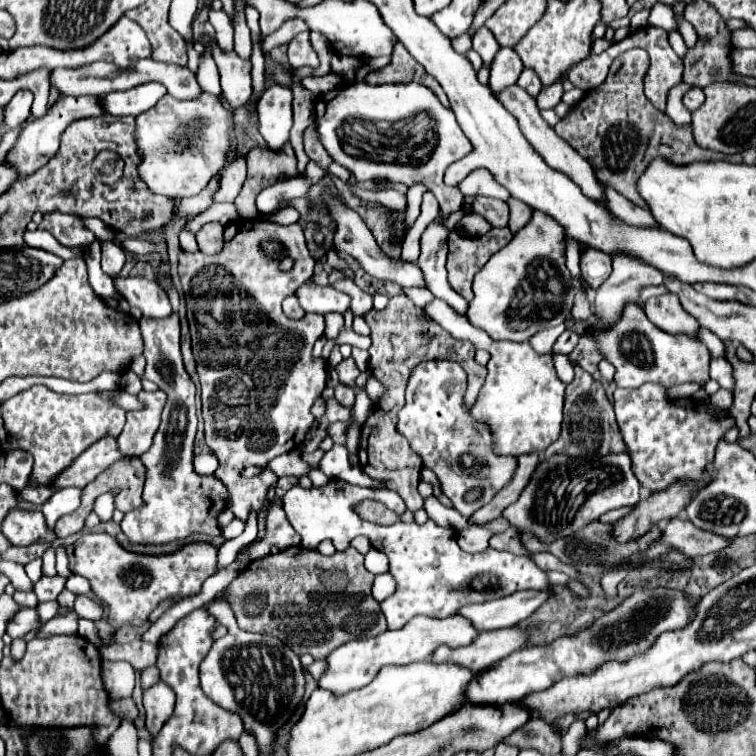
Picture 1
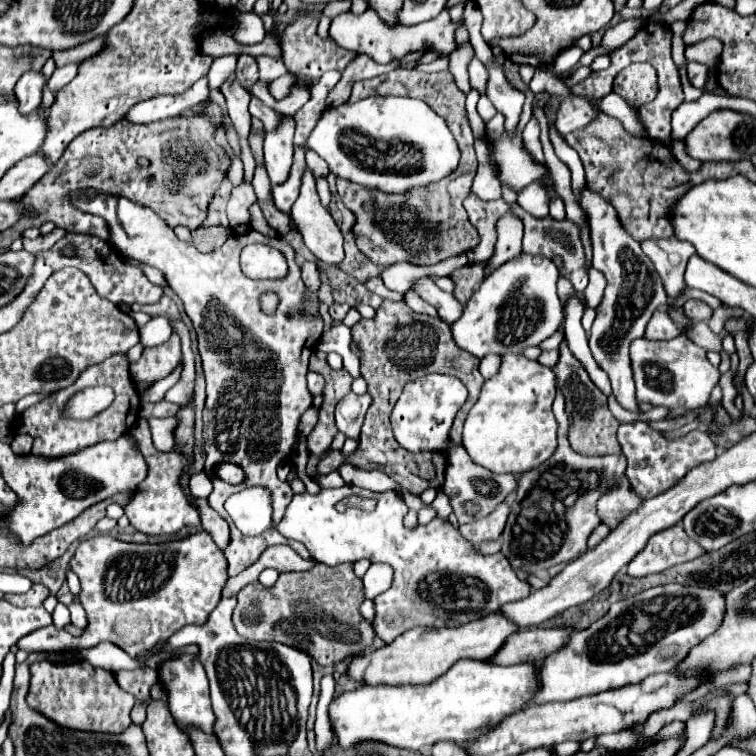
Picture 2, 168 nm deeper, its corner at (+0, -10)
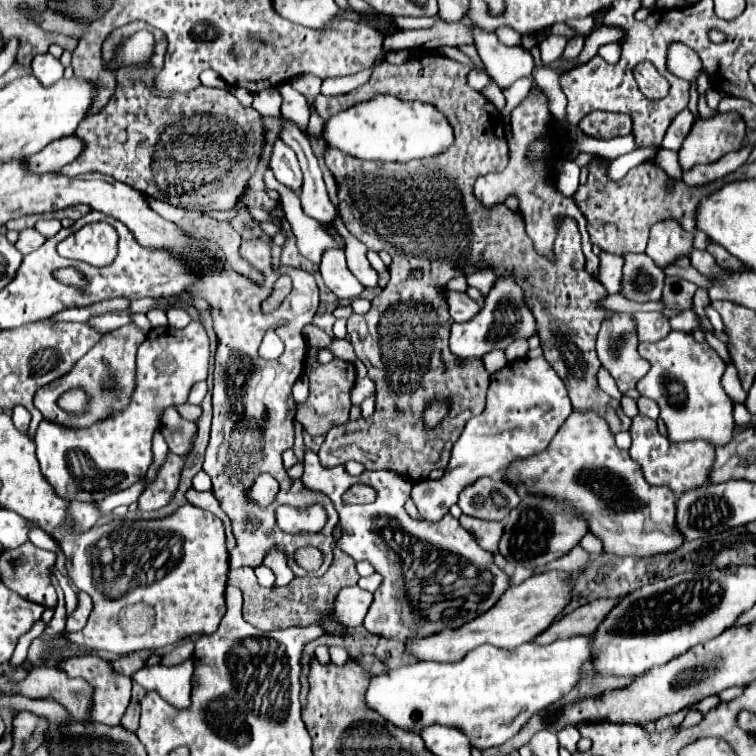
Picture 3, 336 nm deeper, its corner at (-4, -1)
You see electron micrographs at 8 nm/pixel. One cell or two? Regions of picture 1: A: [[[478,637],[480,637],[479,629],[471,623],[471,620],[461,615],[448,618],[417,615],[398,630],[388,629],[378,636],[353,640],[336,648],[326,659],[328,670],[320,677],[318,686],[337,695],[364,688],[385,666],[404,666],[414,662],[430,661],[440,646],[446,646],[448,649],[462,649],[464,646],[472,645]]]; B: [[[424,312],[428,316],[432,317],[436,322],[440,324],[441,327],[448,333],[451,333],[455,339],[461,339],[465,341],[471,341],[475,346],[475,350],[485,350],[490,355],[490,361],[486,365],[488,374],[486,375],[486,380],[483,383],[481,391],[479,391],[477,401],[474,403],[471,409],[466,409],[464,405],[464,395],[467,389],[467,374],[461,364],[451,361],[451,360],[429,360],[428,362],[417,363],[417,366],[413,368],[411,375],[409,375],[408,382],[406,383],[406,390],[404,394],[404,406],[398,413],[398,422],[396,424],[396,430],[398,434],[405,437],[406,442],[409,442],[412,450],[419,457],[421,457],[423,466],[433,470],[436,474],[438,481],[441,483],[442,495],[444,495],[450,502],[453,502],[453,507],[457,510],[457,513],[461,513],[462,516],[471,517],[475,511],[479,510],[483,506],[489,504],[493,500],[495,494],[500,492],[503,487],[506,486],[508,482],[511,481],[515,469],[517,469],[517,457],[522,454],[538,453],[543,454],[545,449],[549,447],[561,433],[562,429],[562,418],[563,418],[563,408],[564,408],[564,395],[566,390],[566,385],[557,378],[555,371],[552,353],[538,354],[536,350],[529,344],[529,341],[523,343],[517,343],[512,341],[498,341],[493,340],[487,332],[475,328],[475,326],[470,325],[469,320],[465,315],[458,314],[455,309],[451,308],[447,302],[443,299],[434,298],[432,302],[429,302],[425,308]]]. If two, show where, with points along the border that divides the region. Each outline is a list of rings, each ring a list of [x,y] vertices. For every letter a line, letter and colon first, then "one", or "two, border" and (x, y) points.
A: one
B: two, border (470, 409), (469, 414), (487, 430), (492, 450), (498, 456), (516, 457)

